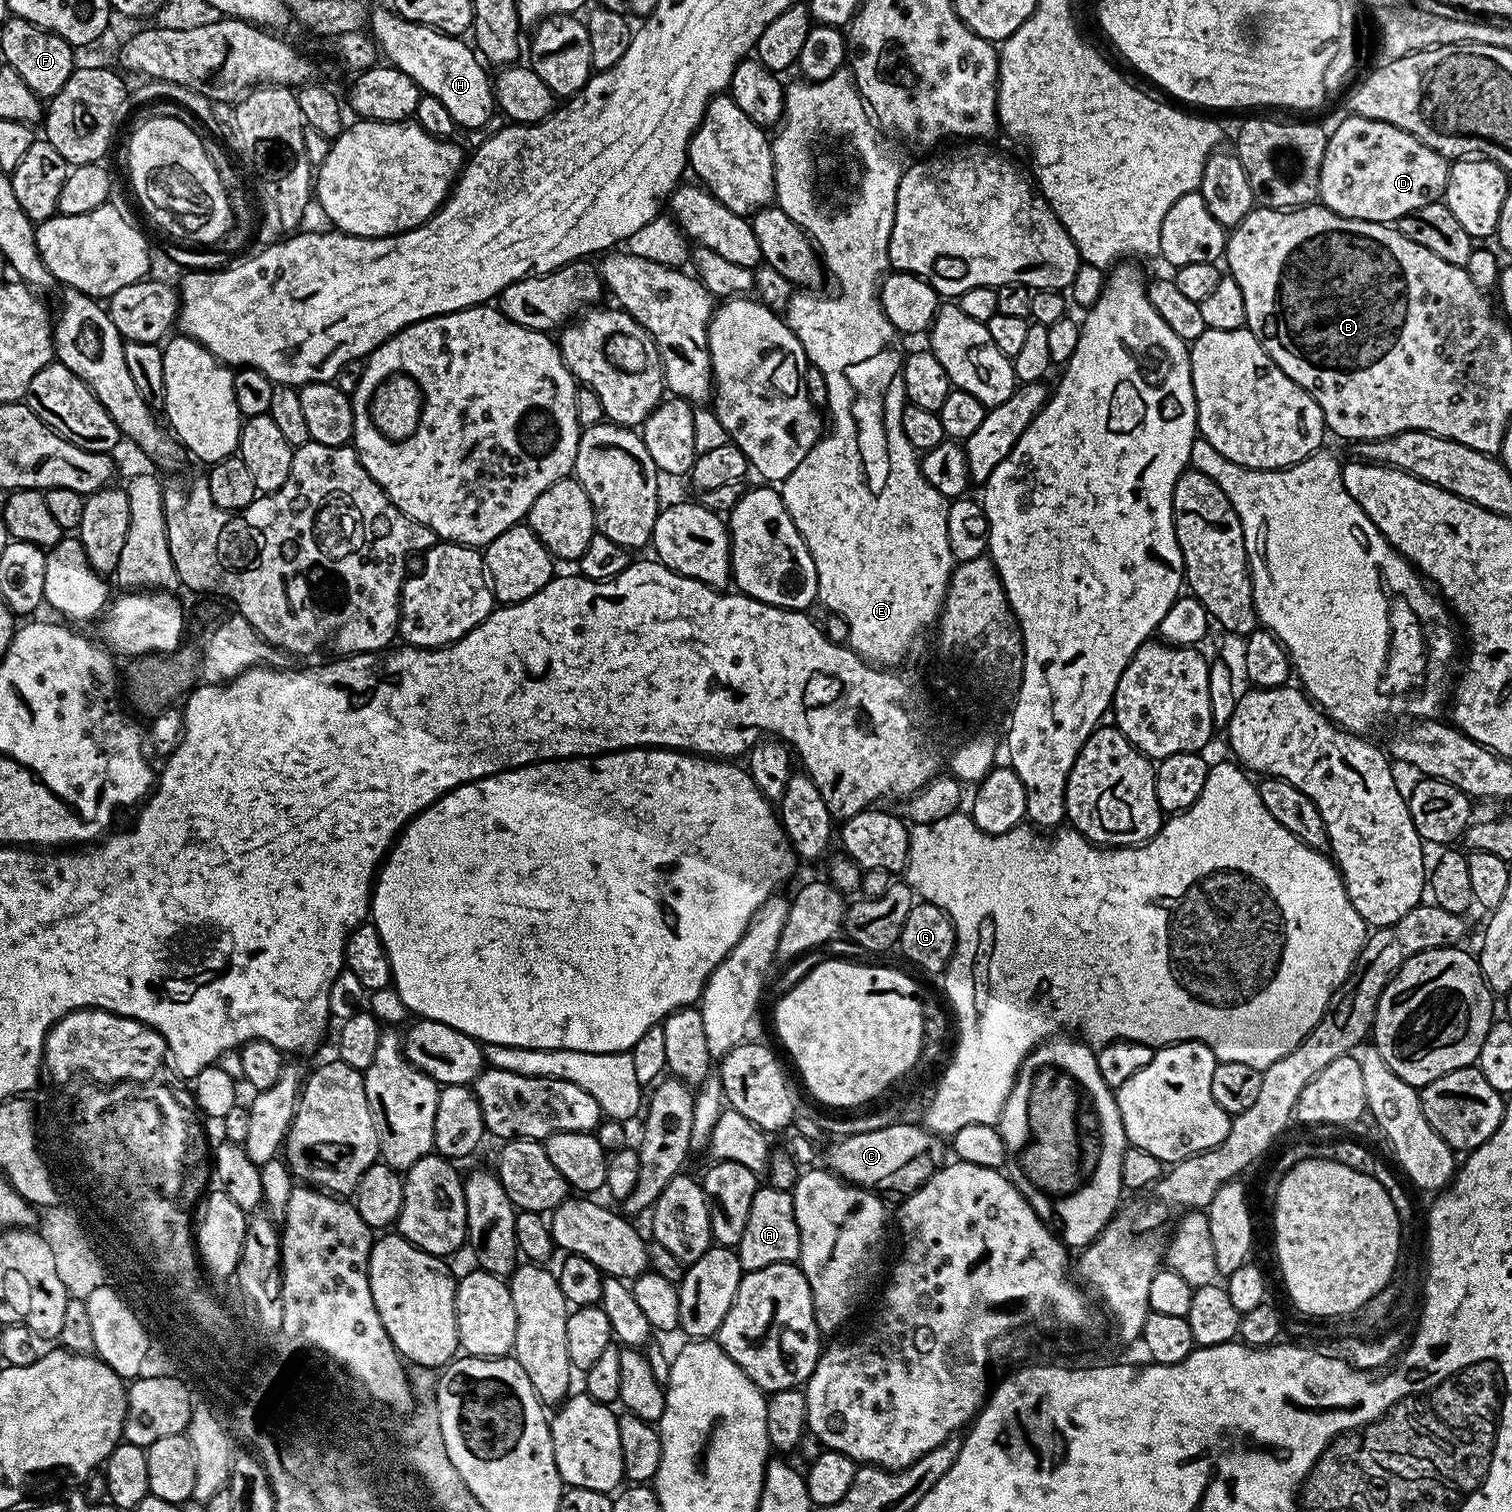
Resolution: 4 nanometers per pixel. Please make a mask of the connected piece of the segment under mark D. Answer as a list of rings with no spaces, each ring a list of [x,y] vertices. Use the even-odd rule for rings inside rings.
[[[1348,114],[1336,129],[1331,129],[1328,137],[1326,154],[1322,158],[1318,200],[1342,218],[1392,224],[1422,206],[1437,203],[1444,195],[1449,167],[1449,161],[1442,154],[1430,150],[1430,146],[1414,138],[1414,134],[1398,126],[1390,126],[1390,122]]]

